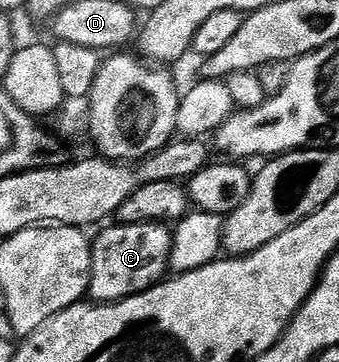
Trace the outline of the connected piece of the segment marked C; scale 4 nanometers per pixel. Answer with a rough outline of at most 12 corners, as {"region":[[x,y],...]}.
{"region":[[108,225],[91,243],[87,297],[145,294],[170,270],[172,230]]}

